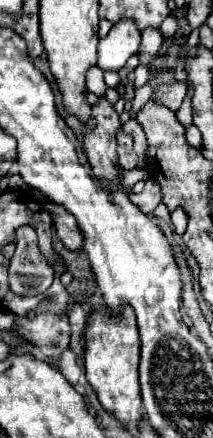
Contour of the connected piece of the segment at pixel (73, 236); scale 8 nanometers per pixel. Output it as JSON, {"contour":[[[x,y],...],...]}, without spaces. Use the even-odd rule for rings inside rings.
{"contour":[[[53,202],[49,206],[49,212],[53,216],[57,236],[65,244],[65,248],[81,250],[81,230],[77,228],[77,222],[73,220],[73,214],[65,212],[65,208],[61,208],[61,206],[53,204]]]}

